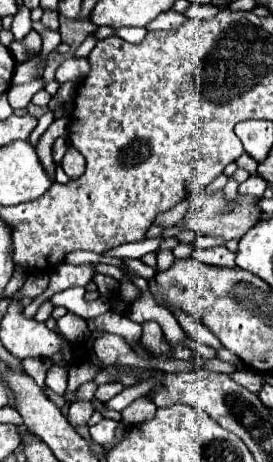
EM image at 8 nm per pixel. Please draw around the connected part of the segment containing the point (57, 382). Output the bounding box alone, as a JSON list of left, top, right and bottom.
[46,366,68,394]

